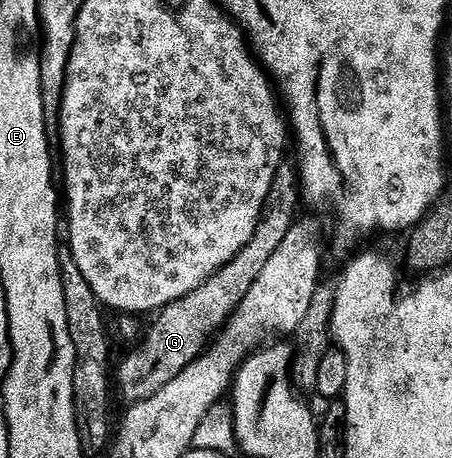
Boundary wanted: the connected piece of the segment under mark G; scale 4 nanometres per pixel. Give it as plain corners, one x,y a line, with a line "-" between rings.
283,164
277,169
277,175
271,184
271,192
267,192
267,200
263,200
263,212
259,216
255,236
251,236
251,240
241,249
239,256
235,256
226,266
219,268
219,272
212,274
204,284
192,290
186,298
175,300
160,311
154,317
157,319
154,320
153,327
146,334
144,331
143,337
133,346
135,347
134,350
122,360
121,367
118,370
116,367
115,390
116,393
117,390
121,393
121,398
125,401
125,404
142,402
151,396
155,396
155,392
159,392
159,388
171,384
171,380
175,380
175,376
179,376
179,372
183,372
183,368
187,368
187,364
191,364
201,355
210,339
224,327
225,323
232,318
233,313
237,311
243,296
247,296
247,292
251,292
251,284
255,284
255,279
259,276
259,272
263,272
267,260
271,260
271,255
277,251
279,244
283,244
287,232
291,232
294,222
298,221
299,218
297,205
302,205
302,202
303,195
299,171
296,165

